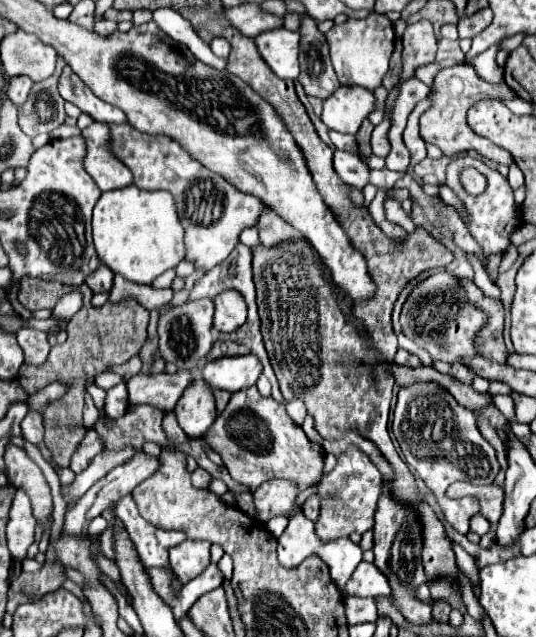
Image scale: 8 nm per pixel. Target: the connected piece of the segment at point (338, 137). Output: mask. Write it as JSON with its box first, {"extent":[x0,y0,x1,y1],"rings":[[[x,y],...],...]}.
{"extent":[330,131,358,151],"rings":[[[330,131],[330,141],[336,145],[336,149],[344,149],[344,151],[354,151],[354,149],[358,149],[358,147],[356,147],[356,141],[354,141],[354,135]]]}

